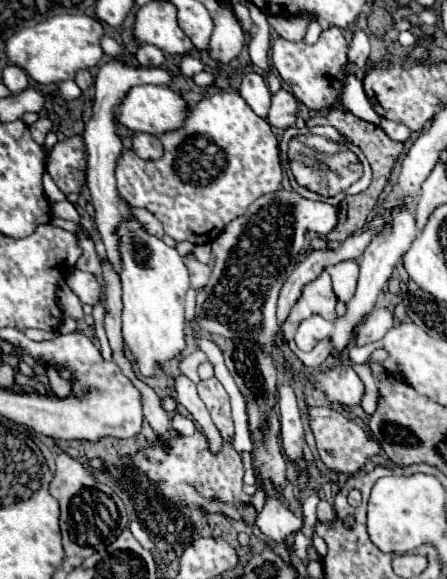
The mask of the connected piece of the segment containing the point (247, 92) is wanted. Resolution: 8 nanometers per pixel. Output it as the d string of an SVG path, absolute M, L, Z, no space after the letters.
M248 72L242 78L242 86L238 92L246 100L246 104L254 110L254 114L260 116L262 120L266 120L268 110L270 110L270 90L268 90L264 78L258 76L256 72Z

